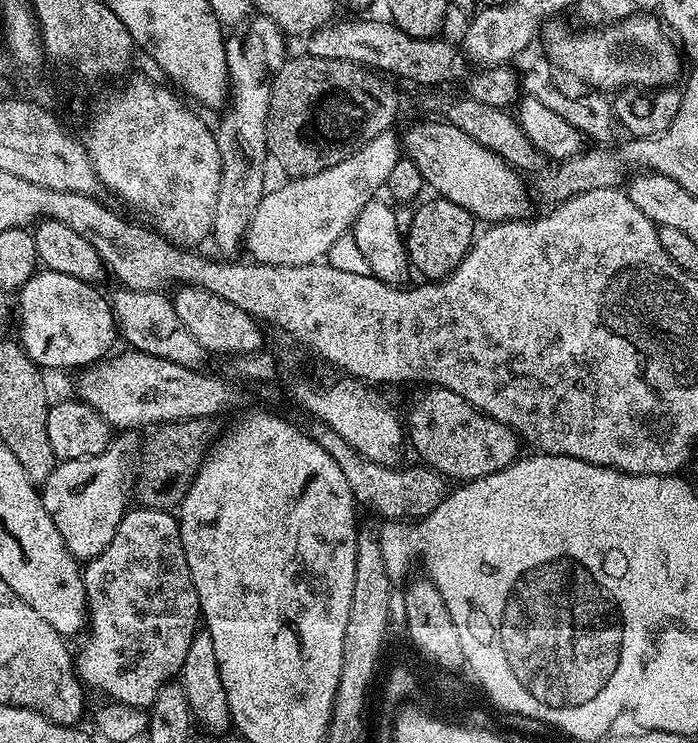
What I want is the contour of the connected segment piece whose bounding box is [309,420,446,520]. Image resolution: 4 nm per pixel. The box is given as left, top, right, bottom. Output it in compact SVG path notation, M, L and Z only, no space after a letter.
M316 420L316 432L309 435L337 462L338 468L345 475L351 493L357 505L368 507L384 520L417 520L428 516L438 507L446 495L445 477L425 464L417 464L402 470L391 465L374 463L358 454L344 438L339 437L324 420Z

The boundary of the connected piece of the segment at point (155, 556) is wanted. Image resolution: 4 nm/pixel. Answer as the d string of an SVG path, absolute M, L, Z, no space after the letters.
M133 507L124 513L114 538L110 538L110 546L87 561L82 573L88 599L88 623L84 645L74 656L76 674L89 689L101 688L109 701L147 710L154 698L158 698L158 690L162 690L162 686L179 673L182 662L186 662L186 650L196 636L201 619L186 550L182 550L179 519L162 508Z

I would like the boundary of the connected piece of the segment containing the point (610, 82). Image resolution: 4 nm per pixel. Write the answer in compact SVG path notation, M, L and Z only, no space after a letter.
M659 15L627 16L615 20L612 24L588 30L585 36L580 32L571 32L558 21L550 20L543 25L542 40L544 36L545 57L559 71L569 72L589 87L619 90L633 86L658 88L677 83L682 52L677 41L666 31Z

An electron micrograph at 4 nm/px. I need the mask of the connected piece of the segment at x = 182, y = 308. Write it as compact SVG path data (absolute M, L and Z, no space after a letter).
M192 284L177 287L175 292L176 296L171 297L171 302L180 325L194 334L194 342L198 342L198 346L202 346L210 354L256 354L263 349L260 347L264 344L264 332L259 328L257 319L248 312L210 294L205 288L196 288Z

